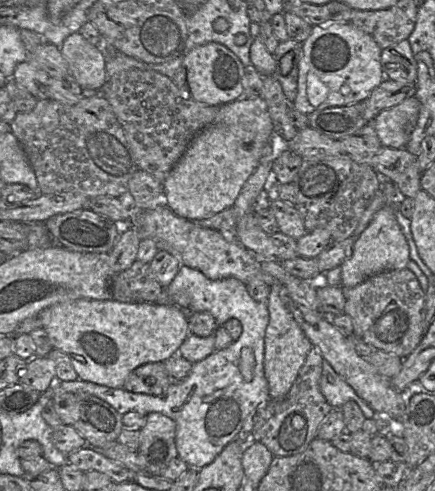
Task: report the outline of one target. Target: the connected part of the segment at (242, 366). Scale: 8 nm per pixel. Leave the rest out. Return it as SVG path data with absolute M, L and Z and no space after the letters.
M181 265L180 269L166 288L171 304L177 305L187 313L209 312L218 326L223 326L228 320L236 318L242 324L240 337L222 350L215 350L208 357L192 365L189 375L178 384L171 384L159 395L133 393L121 388L110 388L96 383L82 381L59 381L58 387L73 394L87 393L109 403L120 415L130 411L147 415L151 412L162 413L176 423L175 445L178 457L190 468L201 469L213 462L223 448L233 441L244 426L251 421L252 415L269 399L269 387L264 373L265 332L269 323L268 305L257 302L249 295L246 285L236 278L211 280L200 271Z

